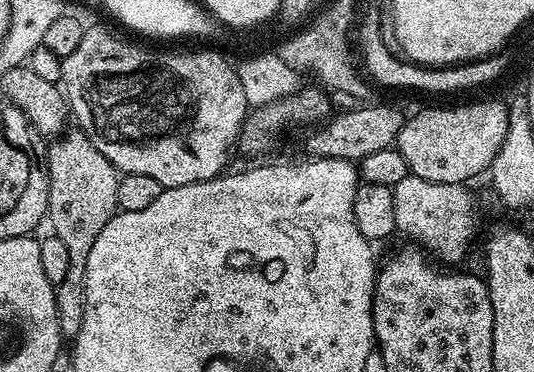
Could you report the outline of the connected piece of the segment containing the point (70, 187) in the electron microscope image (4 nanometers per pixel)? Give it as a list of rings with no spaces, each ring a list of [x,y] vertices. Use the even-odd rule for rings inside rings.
[[[67,131],[61,139],[54,142],[59,144],[52,145],[50,153],[46,156],[47,162],[50,163],[48,224],[50,220],[51,226],[54,227],[51,228],[53,235],[58,236],[68,250],[68,274],[64,282],[60,282],[54,290],[58,325],[66,338],[77,336],[80,322],[84,318],[88,254],[92,254],[92,245],[96,238],[100,238],[100,230],[104,230],[104,226],[108,226],[108,222],[119,211],[118,200],[113,194],[106,193],[105,196],[104,193],[98,192],[98,184],[113,186],[118,183],[119,173],[114,164],[108,162],[108,158],[104,158],[104,154],[96,150],[96,146],[92,146],[92,142],[82,131],[73,131]]]

